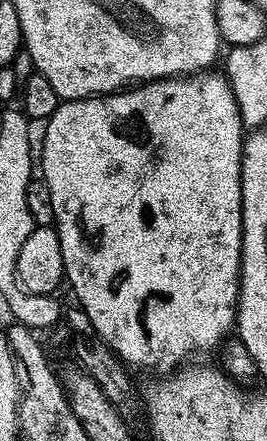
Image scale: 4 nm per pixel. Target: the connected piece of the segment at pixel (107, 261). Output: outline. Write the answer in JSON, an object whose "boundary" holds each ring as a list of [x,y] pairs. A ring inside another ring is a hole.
{"boundary":[[[200,72],[181,78],[161,78],[134,88],[124,88],[114,94],[63,100],[53,116],[45,122],[47,131],[43,134],[43,174],[47,177],[47,190],[51,193],[51,210],[55,213],[53,225],[61,240],[66,281],[69,286],[71,282],[75,289],[72,290],[73,297],[79,301],[81,308],[85,308],[93,328],[97,328],[97,336],[106,340],[111,353],[132,371],[152,370],[158,376],[166,375],[182,367],[186,363],[183,361],[190,354],[195,354],[198,350],[211,350],[215,345],[218,347],[232,333],[237,322],[239,269],[243,247],[241,180],[245,127],[239,116],[231,85],[222,73],[215,73]]]}

